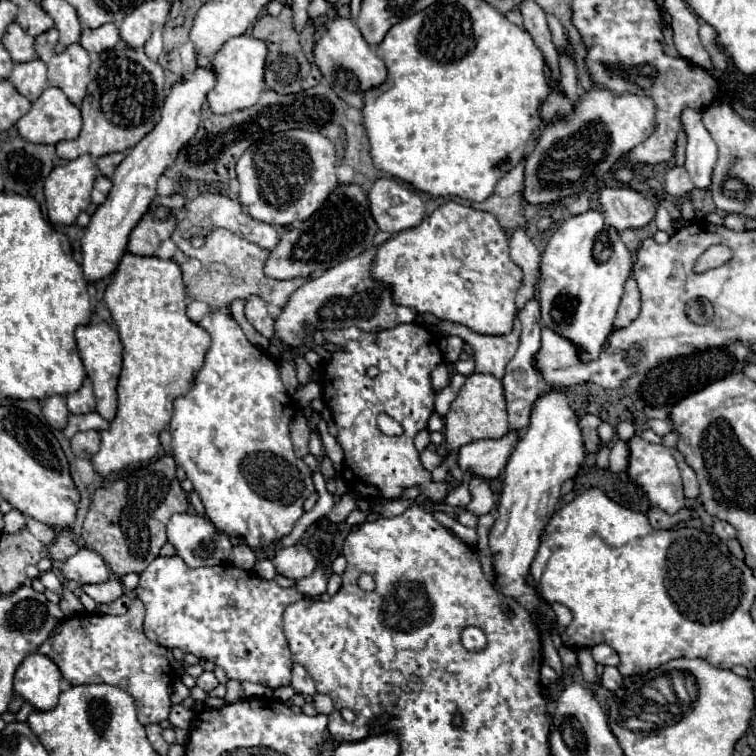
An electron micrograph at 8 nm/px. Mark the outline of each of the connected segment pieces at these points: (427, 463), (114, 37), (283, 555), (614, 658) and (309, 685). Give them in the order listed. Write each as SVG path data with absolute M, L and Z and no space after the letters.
M425 449L420 453L420 460L426 469L434 469L434 467L438 467L443 461L436 451L431 451L430 449Z
M114 23L102 25L98 29L84 29L80 37L80 45L88 53L102 53L106 49L112 49L118 41L120 37L118 37L118 29Z
M292 545L276 551L272 563L280 575L294 581L308 577L316 569L316 559L304 545Z
M596 645L592 649L592 657L596 659L596 663L602 663L602 665L618 665L618 653L608 647L608 645Z
M294 665L292 667L292 689L296 693L304 693L304 695L310 695L314 697L316 695L316 689L314 689L314 681L310 679L308 671L302 667L302 665Z

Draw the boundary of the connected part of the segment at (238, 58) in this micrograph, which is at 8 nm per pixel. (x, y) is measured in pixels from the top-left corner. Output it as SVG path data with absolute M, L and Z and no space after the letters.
M238 35L224 43L224 47L212 57L210 69L216 73L216 85L208 93L208 107L216 115L234 113L248 109L258 103L260 93L264 91L264 61L266 61L266 43L250 35Z

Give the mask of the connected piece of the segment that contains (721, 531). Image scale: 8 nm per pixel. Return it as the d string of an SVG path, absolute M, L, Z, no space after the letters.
M714 521L714 533L722 539L722 541L730 541L736 537L736 529L726 523L726 521Z

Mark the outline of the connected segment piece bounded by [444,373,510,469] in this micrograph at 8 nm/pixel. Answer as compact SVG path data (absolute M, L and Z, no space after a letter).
M482 373L468 375L456 399L450 403L450 409L444 415L444 421L446 421L444 437L446 437L446 449L448 449L448 457L444 463L448 465L448 469L452 469L462 445L478 441L478 439L498 439L508 433L510 427L508 427L508 417L506 417L502 381L492 375L482 375Z

